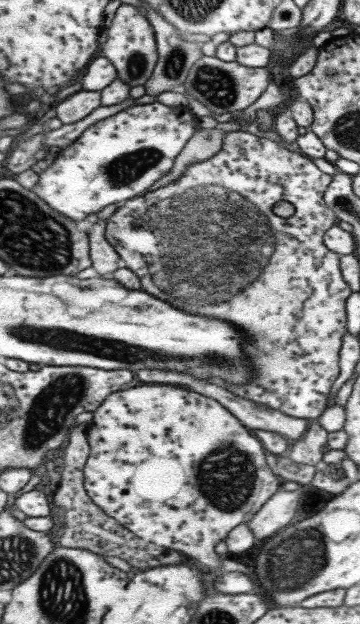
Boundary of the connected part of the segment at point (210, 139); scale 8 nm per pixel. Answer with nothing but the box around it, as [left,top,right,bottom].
[149,127,224,191]

